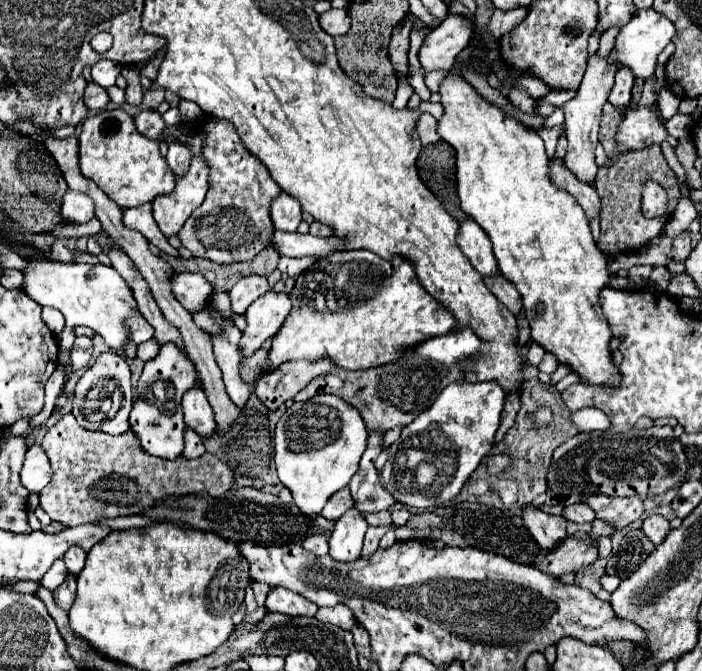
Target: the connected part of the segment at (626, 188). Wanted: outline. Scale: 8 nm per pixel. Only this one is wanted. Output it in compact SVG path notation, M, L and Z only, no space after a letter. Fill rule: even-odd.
M606 103L604 109L602 109L598 139L604 147L604 151L608 153L608 157L612 159L612 165L606 167L606 169L598 169L598 177L596 177L596 183L594 183L596 193L600 195L598 247L606 255L618 255L618 253L624 253L624 251L638 249L638 247L646 245L648 241L652 241L654 237L660 235L660 231L664 227L664 219L646 219L640 213L640 189L644 187L644 179L654 179L660 185L664 185L664 189L668 191L668 199L670 199L670 203L668 203L670 211L676 209L676 205L680 201L680 183L678 183L676 175L670 171L660 147L648 147L648 149L638 149L638 151L632 151L632 153L614 155L612 137L616 135L616 127L620 125L620 119L624 119L624 113L616 111L616 107Z

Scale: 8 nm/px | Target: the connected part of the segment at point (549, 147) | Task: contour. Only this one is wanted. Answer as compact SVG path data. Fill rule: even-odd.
M562 123L562 125L556 125L556 127L546 127L546 129L540 129L538 135L544 139L544 143L546 143L546 153L552 157L556 141L566 135L566 127L564 127L564 123Z

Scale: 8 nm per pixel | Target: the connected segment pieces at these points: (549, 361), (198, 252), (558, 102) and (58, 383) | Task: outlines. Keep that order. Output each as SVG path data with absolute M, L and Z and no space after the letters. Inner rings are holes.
M546 352L543 360L541 363L537 366L538 370L540 372L546 373L546 374L552 374L555 372L555 370L558 367L558 361L552 355L551 353Z
M206 117L204 121L204 147L202 155L208 163L208 193L204 203L192 213L184 229L178 233L182 245L192 251L194 257L210 259L218 265L240 263L254 259L272 237L272 219L268 217L268 205L276 193L278 183L272 181L268 169L252 155L240 141L233 124L225 119Z
M551 90L542 101L554 106L561 106L576 96L574 90Z
M58 365L56 371L52 373L52 377L50 377L48 383L46 383L46 403L44 403L44 409L42 409L36 417L30 419L30 425L28 425L28 429L22 433L22 437L28 437L34 427L42 425L42 423L52 415L54 405L56 405L56 399L58 399L58 395L62 393L62 387L64 387L64 367Z

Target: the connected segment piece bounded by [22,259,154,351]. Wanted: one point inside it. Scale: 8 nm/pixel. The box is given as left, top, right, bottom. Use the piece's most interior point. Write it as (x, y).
(96, 296)

